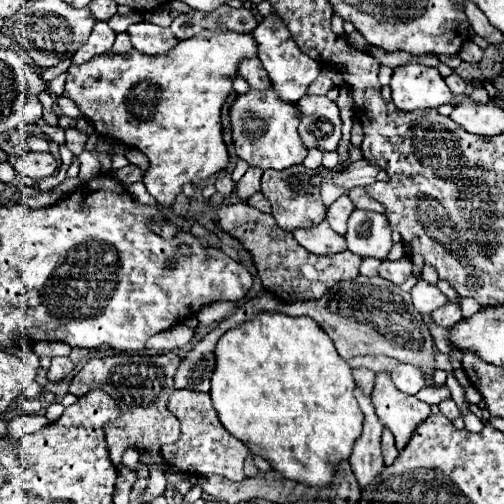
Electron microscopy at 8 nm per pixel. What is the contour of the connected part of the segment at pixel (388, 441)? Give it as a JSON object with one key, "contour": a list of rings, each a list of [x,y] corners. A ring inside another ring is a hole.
{"contour":[[[384,428],[384,432],[382,432],[382,454],[384,454],[384,464],[386,466],[394,464],[394,460],[398,456],[398,450],[394,446],[394,436],[388,428]]]}

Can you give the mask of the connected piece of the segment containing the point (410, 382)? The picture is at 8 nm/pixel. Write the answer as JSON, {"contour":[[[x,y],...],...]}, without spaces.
{"contour":[[[398,364],[390,372],[390,376],[392,376],[396,388],[406,392],[406,394],[418,394],[426,386],[426,380],[424,380],[422,372],[412,364]]]}

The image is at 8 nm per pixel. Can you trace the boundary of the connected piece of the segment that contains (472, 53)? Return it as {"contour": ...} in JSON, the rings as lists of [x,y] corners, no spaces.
{"contour":[[[470,40],[470,42],[466,42],[464,46],[462,46],[462,50],[460,50],[460,58],[464,60],[464,62],[468,62],[468,64],[478,64],[480,62],[480,58],[482,58],[482,50]]]}

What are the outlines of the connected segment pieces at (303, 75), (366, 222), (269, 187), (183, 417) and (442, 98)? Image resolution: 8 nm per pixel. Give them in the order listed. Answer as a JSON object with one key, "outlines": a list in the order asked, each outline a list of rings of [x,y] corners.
{"outlines":[[[[274,14],[266,20],[262,20],[262,24],[252,32],[252,38],[258,44],[258,58],[264,66],[264,70],[268,72],[274,90],[278,90],[280,98],[286,102],[296,102],[300,100],[300,96],[306,94],[306,88],[312,80],[316,80],[316,76],[322,70],[322,64],[308,58],[304,52],[300,52],[300,48],[296,46],[296,42],[292,40],[288,28],[284,26],[284,22],[280,22]]],[[[354,210],[348,220],[348,250],[360,258],[386,260],[392,248],[392,230],[384,214]]],[[[302,164],[280,172],[266,170],[262,176],[262,194],[272,204],[272,216],[276,218],[276,224],[286,232],[292,232],[296,228],[312,228],[326,218],[326,208],[322,204],[320,188],[322,188],[320,176],[316,176],[314,170],[308,170]]],[[[176,390],[168,398],[166,408],[180,420],[180,430],[182,430],[178,442],[162,446],[162,456],[166,458],[166,462],[172,468],[194,474],[194,476],[220,474],[220,476],[224,476],[228,480],[236,480],[236,482],[242,482],[246,478],[242,466],[244,466],[248,448],[224,430],[224,426],[218,420],[218,414],[212,406],[210,394],[192,392],[192,390]]],[[[404,64],[394,68],[390,90],[392,102],[404,112],[438,108],[454,98],[438,68],[424,64]]]]}

